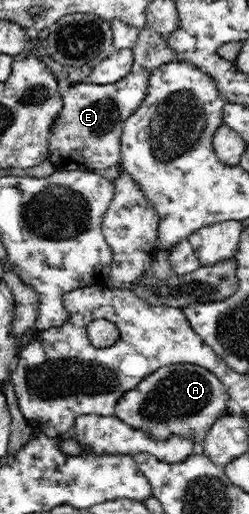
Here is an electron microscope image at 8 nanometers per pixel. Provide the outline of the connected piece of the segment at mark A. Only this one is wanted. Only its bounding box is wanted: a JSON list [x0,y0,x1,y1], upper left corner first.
[114,363,229,450]

